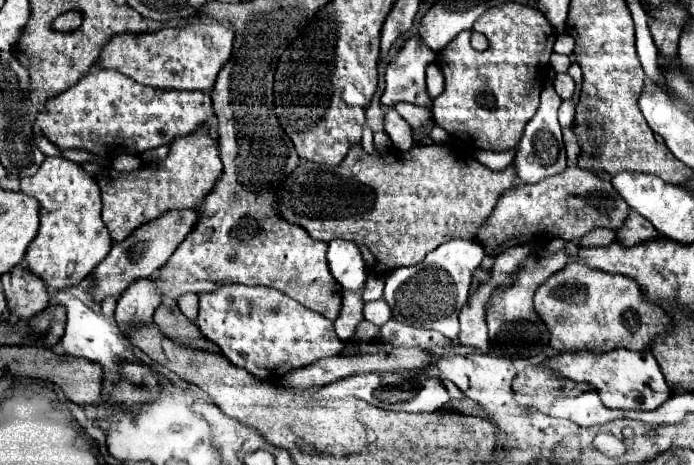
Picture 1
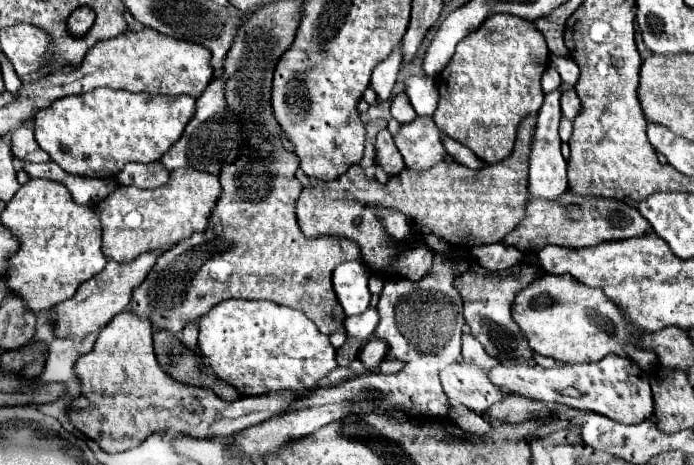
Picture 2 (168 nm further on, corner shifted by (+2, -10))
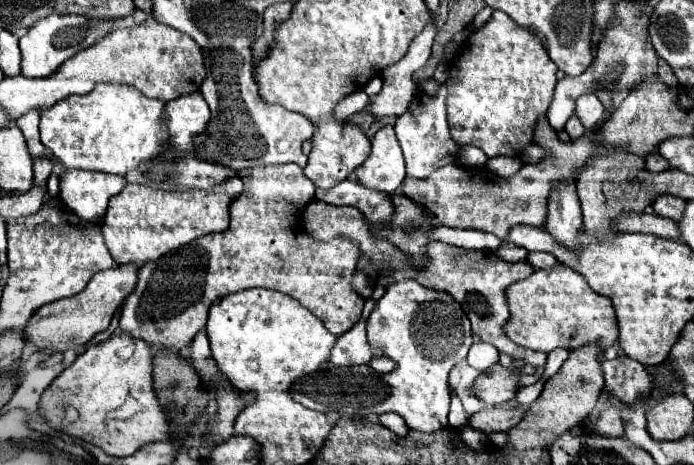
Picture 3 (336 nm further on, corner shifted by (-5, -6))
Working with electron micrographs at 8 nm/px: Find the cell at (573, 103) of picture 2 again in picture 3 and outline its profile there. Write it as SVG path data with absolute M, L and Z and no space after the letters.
M593 94L579 96L579 100L577 100L577 112L575 114L587 126L587 130L593 130L595 126L601 126L601 122L605 122L605 118L607 118L607 112L605 112L603 104Z

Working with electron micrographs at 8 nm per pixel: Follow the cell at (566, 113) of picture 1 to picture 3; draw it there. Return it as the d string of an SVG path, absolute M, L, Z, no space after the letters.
M571 116L571 118L567 120L567 124L565 124L565 132L567 132L571 138L581 138L587 130L585 130L585 126L579 122L577 116Z

